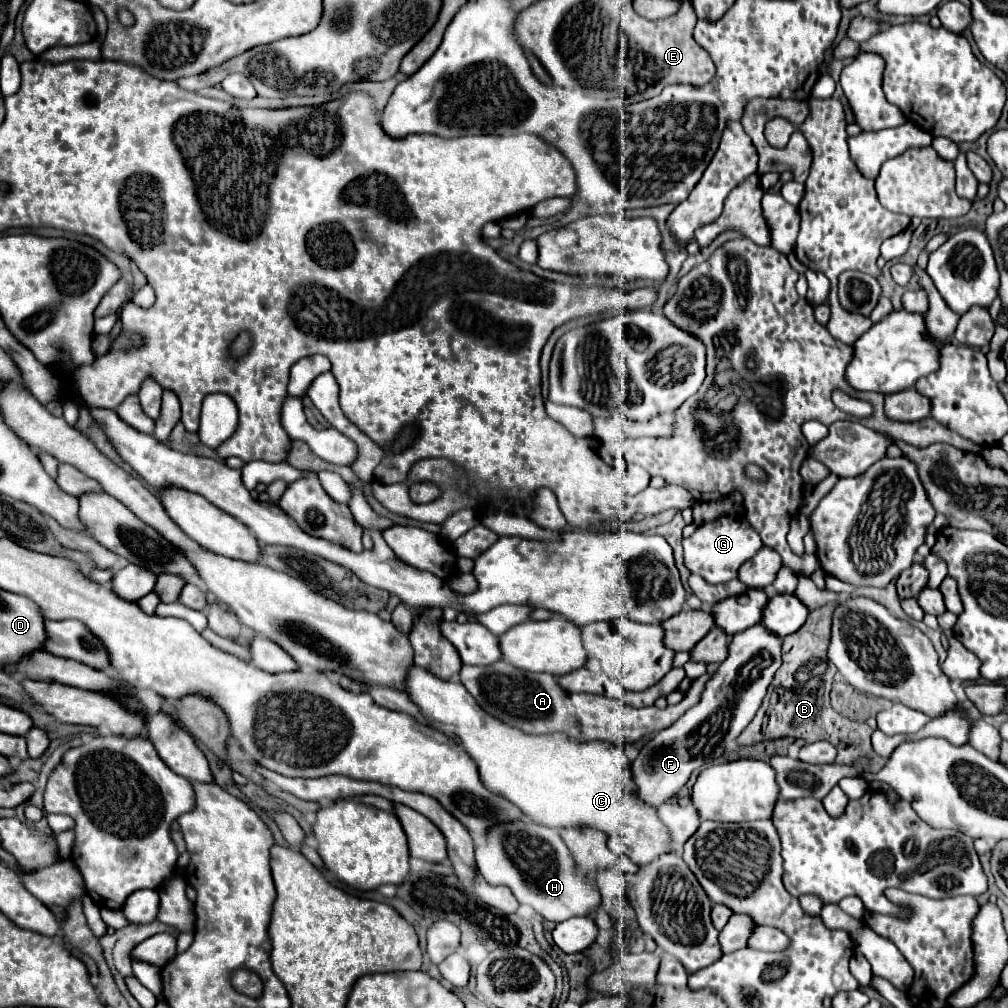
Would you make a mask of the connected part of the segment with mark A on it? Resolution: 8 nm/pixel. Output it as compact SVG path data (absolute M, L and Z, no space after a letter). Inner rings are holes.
M495 662L493 666L463 666L459 672L461 684L471 692L471 696L495 718L521 728L531 734L565 732L573 740L605 740L615 744L631 744L643 736L655 734L687 712L687 708L699 702L699 696L711 676L703 674L693 680L685 698L677 706L667 706L659 710L657 706L631 708L619 700L595 696L595 694L571 694L557 686L551 674L537 674L519 670L507 662Z

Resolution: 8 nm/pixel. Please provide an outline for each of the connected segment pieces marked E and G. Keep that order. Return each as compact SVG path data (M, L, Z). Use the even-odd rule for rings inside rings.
M683 2L683 8L665 20L645 20L635 14L635 32L625 34L629 40L629 46L635 48L639 54L645 56L645 74L647 80L641 82L639 88L639 100L649 100L669 84L691 84L691 86L703 86L709 84L715 78L715 64L711 62L709 54L693 40L693 26L697 22L697 16L691 8L691 2ZM697 64L697 74L695 74Z
M723 516L723 518L707 522L707 524L701 524L693 532L693 536L683 538L685 566L693 574L699 574L709 584L723 584L727 580L737 578L741 564L751 560L761 546L763 546L763 542L751 526L747 526L743 520L737 520L735 516Z

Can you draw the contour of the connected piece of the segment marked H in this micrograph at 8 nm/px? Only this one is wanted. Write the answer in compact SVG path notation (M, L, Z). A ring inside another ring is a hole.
M523 816L523 820L515 820L511 824L497 824L495 828L491 828L491 832L485 832L483 842L475 846L475 858L479 860L479 866L477 866L479 872L483 874L483 878L489 884L509 886L511 892L515 894L515 898L519 900L519 904L531 906L545 920L563 922L571 916L589 916L601 904L599 890L593 884L589 884L589 880L585 876L575 874L571 854L569 854L565 842L561 840L559 832L553 828L547 828L547 826L539 826L525 816Z

